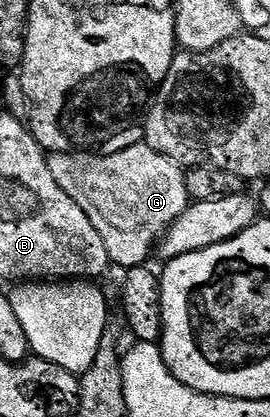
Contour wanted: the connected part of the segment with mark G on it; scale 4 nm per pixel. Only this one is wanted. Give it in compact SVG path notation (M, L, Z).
M144 142L135 146L127 146L127 150L119 150L115 154L94 154L91 152L55 152L48 157L51 178L59 182L59 190L67 194L91 218L91 226L99 230L99 238L103 238L103 246L107 246L107 254L114 265L121 270L128 270L137 265L144 265L154 251L155 245L165 235L165 231L185 213L190 206L187 186L185 185L186 169L176 164L171 158L153 152L151 146Z

